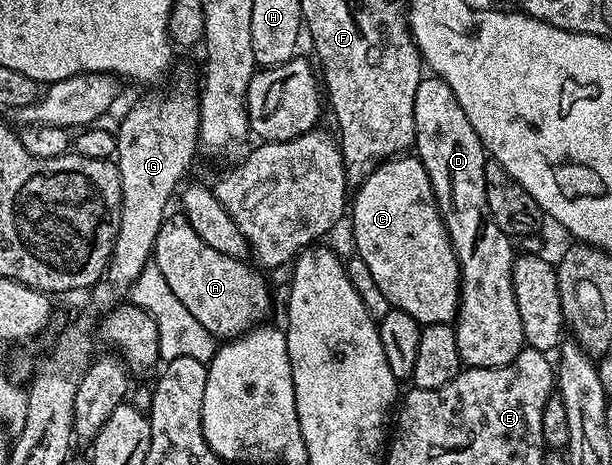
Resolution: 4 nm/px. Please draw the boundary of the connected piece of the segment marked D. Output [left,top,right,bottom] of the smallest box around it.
[413,75,526,368]

